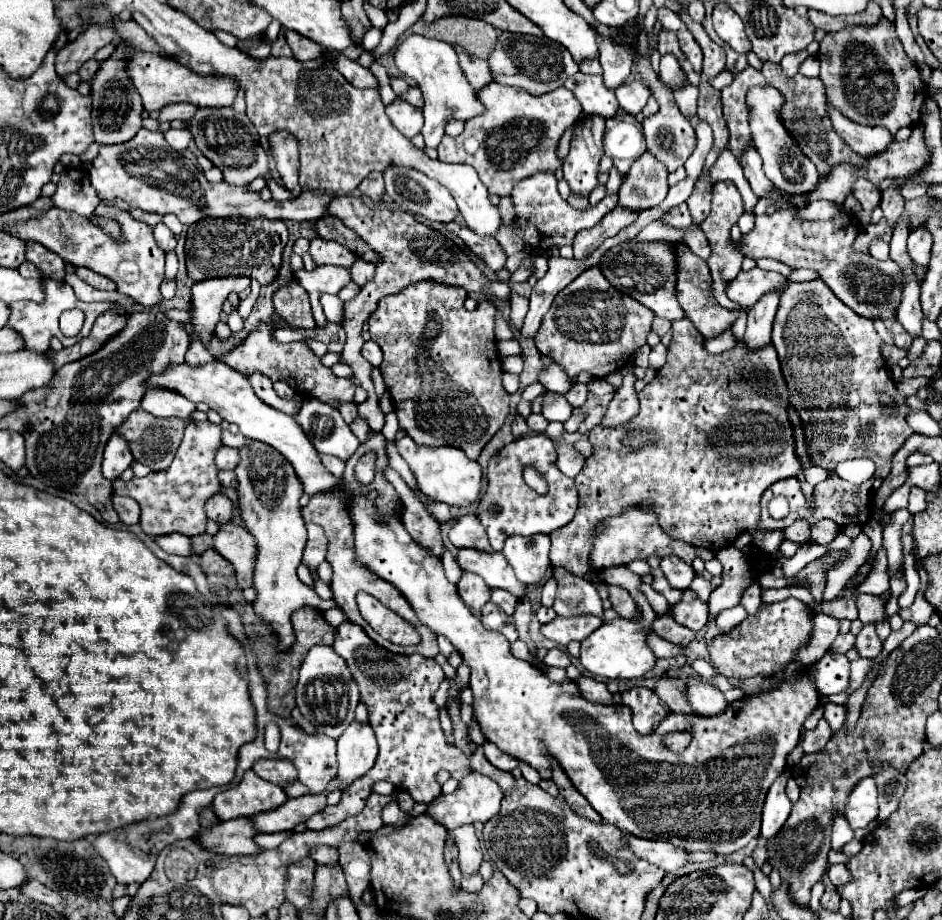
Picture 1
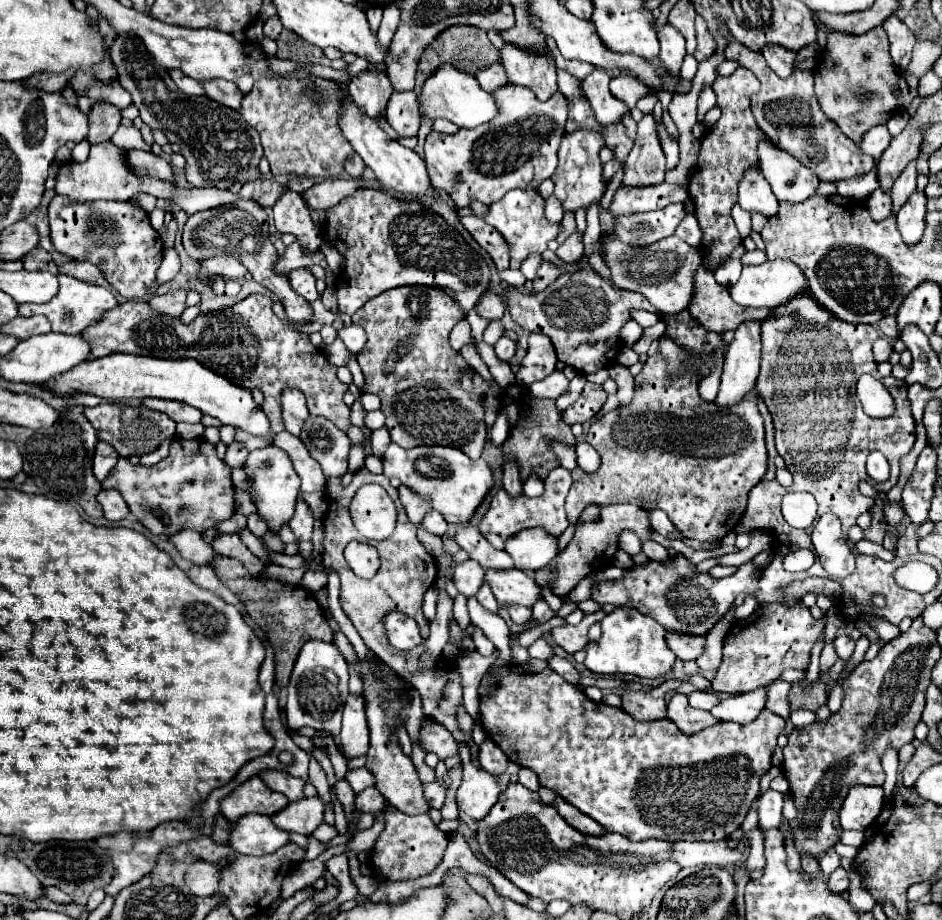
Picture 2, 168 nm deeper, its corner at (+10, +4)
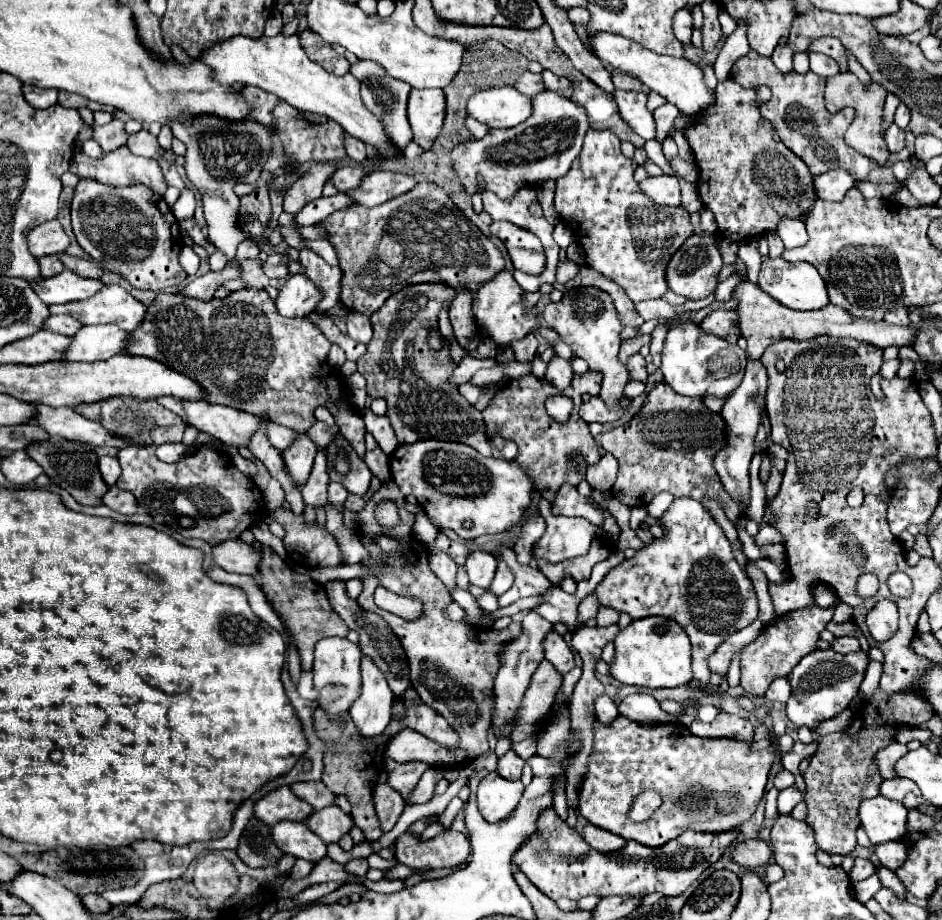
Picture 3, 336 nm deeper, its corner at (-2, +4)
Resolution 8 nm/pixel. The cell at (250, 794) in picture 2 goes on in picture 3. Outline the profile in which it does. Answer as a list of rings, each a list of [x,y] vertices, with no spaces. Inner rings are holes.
[[[282,785],[260,797],[252,811],[256,819],[264,821],[266,825],[274,825],[278,821],[304,821],[314,809],[306,801],[298,799],[290,787]]]

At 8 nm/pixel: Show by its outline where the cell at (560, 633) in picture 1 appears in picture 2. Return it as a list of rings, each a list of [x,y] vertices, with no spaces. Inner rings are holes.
[[[604,611],[592,613],[592,615],[584,615],[584,619],[578,625],[564,625],[564,627],[556,627],[552,629],[552,639],[556,641],[556,645],[560,645],[566,653],[576,653],[580,649],[584,649],[588,645],[588,629],[592,623],[602,621],[604,619]]]

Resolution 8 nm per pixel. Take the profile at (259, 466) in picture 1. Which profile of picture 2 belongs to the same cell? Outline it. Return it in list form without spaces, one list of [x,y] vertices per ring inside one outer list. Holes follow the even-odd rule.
[[[268,445],[268,447],[256,449],[248,455],[248,459],[244,463],[244,471],[250,475],[246,485],[250,491],[250,497],[254,499],[256,507],[258,507],[258,515],[268,523],[270,531],[278,533],[280,527],[290,521],[290,517],[294,513],[296,497],[300,493],[300,477],[294,473],[294,465],[292,465],[290,457],[282,449]]]

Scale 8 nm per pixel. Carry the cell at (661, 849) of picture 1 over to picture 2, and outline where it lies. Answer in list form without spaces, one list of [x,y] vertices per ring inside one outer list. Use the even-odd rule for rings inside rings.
[[[728,839],[716,843],[674,843],[674,861],[680,861],[682,867],[720,867],[728,869],[744,861],[744,853],[728,847]]]

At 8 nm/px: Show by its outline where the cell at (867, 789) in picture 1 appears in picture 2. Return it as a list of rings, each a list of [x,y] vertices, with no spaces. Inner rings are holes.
[[[852,787],[840,809],[840,823],[844,829],[866,831],[884,809],[882,787]]]

